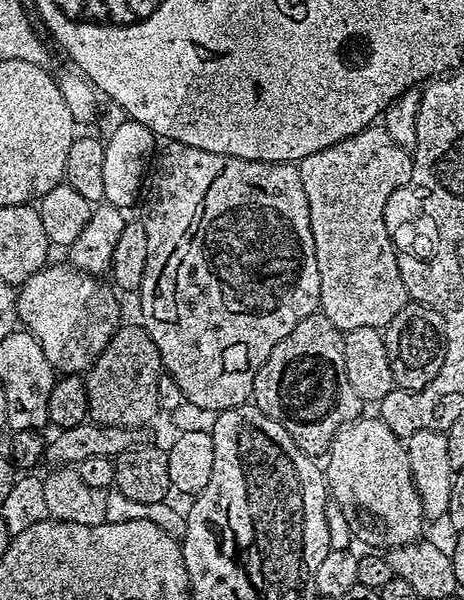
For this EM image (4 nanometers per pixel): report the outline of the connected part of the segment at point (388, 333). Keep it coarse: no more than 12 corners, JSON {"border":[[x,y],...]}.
{"border":[[407,303],[384,330],[395,386],[428,387],[444,367],[446,324]]}

